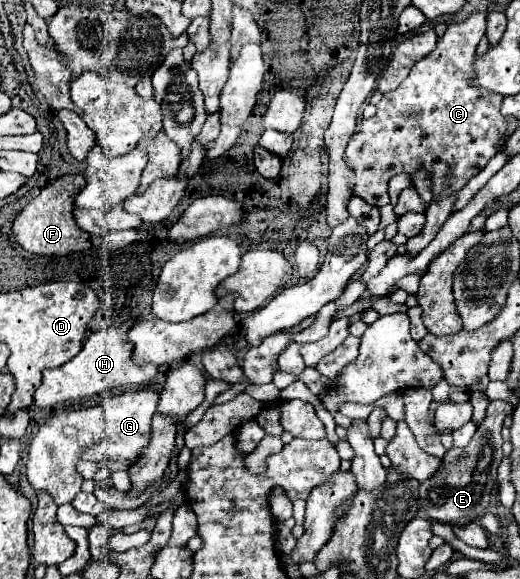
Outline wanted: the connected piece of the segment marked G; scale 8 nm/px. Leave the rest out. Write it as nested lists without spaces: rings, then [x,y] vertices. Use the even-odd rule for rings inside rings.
[[[138,389],[138,391],[124,391],[118,397],[110,397],[104,401],[104,409],[106,409],[106,417],[108,417],[108,425],[106,425],[106,437],[88,447],[82,453],[82,459],[90,459],[90,461],[102,461],[102,459],[112,459],[112,461],[130,461],[136,459],[142,449],[148,445],[150,439],[150,423],[152,423],[152,415],[156,413],[156,405],[158,405],[158,393],[152,389]]]

